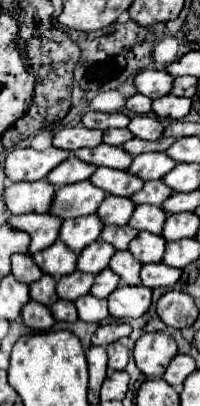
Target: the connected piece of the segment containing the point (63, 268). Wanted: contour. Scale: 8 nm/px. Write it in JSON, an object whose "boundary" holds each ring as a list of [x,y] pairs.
{"boundary":[[[60,239],[52,243],[48,249],[42,249],[32,255],[34,263],[42,269],[42,273],[60,279],[62,275],[70,275],[76,271],[76,253],[68,249]]]}

